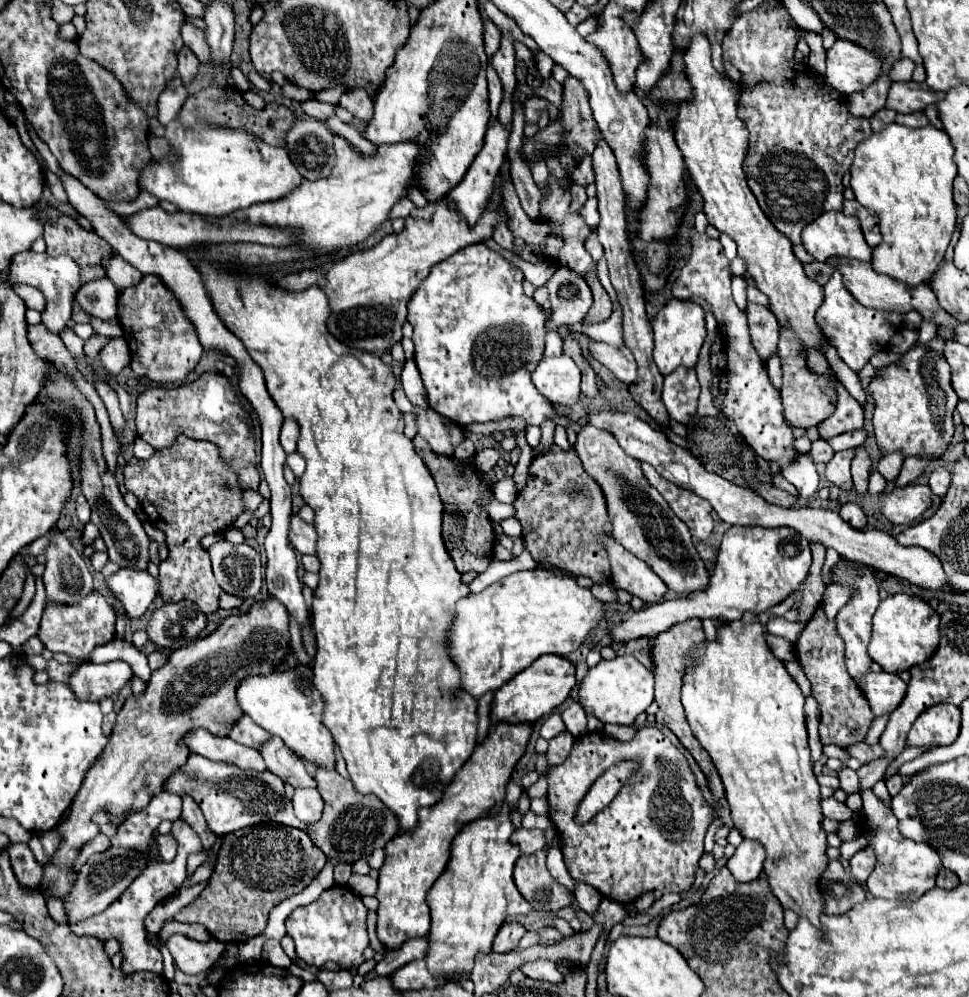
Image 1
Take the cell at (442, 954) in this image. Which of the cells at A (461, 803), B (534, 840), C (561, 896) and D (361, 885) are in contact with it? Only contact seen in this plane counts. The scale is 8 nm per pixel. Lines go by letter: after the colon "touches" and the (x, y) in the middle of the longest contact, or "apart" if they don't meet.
A: touches (449, 860)
B: touches (514, 843)
C: touches (517, 887)
D: apart

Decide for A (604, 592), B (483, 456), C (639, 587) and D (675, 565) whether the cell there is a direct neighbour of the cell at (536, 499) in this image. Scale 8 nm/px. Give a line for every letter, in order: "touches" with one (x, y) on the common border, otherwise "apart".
A: touches (602, 583)
B: apart
C: touches (607, 553)
D: touches (597, 483)

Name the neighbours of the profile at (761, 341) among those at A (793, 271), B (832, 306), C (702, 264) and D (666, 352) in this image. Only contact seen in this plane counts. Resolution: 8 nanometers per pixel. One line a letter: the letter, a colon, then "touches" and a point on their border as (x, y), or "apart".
A: touches (777, 323)
B: apart
C: touches (751, 340)
D: apart

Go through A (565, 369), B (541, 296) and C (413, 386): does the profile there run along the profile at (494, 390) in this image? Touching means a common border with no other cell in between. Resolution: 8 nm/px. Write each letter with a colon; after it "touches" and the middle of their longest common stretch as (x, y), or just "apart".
A: touches (537, 388)
B: touches (541, 307)
C: touches (422, 381)

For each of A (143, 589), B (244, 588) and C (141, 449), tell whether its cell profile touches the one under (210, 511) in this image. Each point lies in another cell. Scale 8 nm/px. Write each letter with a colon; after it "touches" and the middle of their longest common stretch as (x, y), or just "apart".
A: touches (159, 586)
B: touches (213, 572)
C: touches (144, 458)

